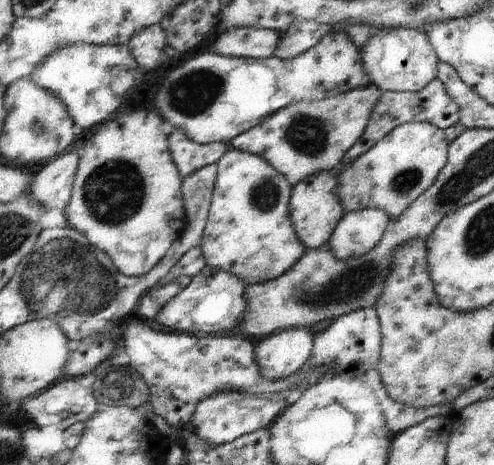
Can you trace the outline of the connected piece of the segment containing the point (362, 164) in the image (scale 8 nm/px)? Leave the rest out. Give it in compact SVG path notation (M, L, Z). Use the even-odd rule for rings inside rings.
M404 123L379 140L367 153L338 167L335 193L344 214L362 209L383 210L396 220L427 188L436 182L447 163L449 144L444 131L432 123Z

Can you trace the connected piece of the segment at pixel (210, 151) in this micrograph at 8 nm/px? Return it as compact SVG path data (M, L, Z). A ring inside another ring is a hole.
M168 129L168 150L178 167L180 180L208 165L217 163L230 148L229 143L201 145L187 137L183 130Z

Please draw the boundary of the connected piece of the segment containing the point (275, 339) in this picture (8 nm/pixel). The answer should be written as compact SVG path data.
M293 328L276 331L263 340L255 341L255 359L259 371L265 379L277 381L287 379L294 373L298 373L312 358L315 342L308 328Z

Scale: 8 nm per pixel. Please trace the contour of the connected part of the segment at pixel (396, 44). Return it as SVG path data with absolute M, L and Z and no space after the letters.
M400 27L381 29L359 48L359 53L369 82L381 91L416 92L437 78L440 60L422 31Z

